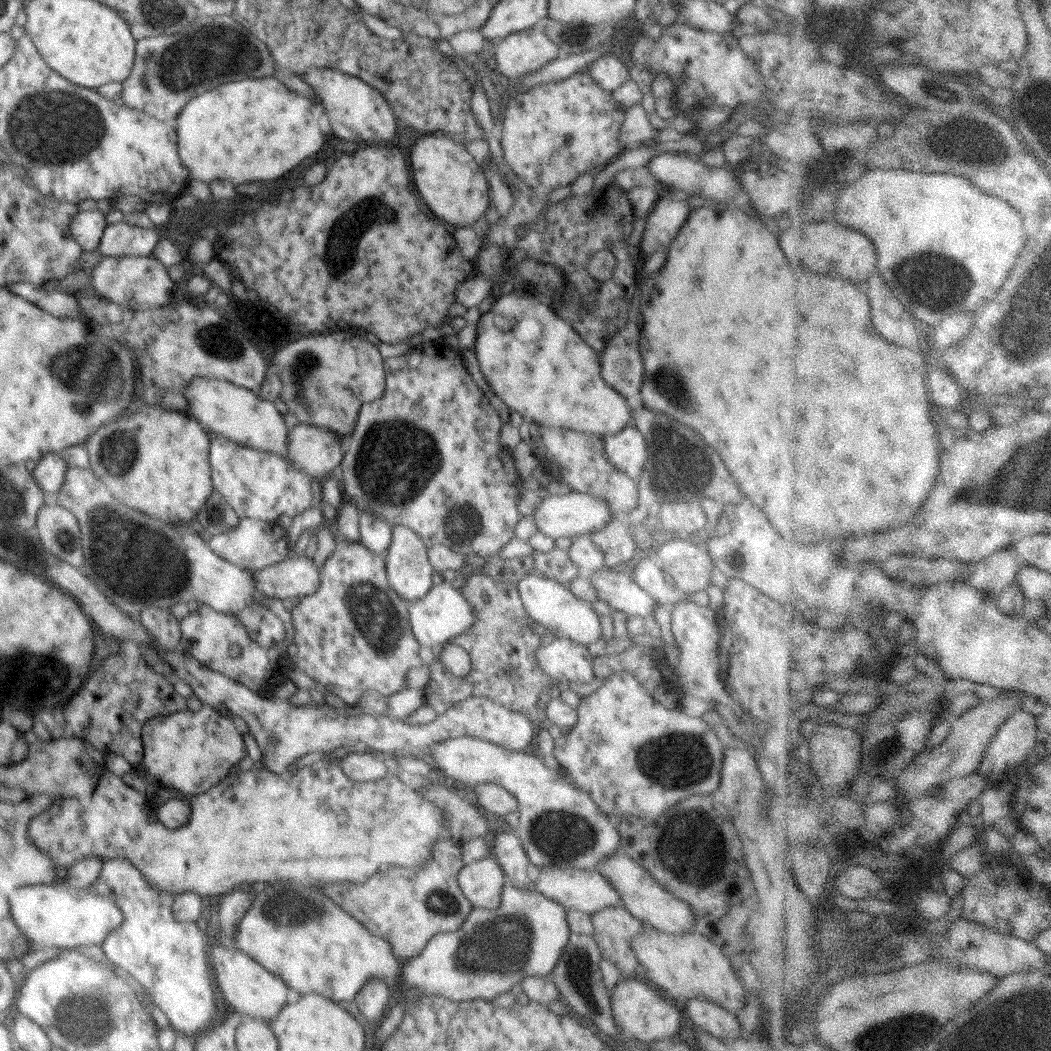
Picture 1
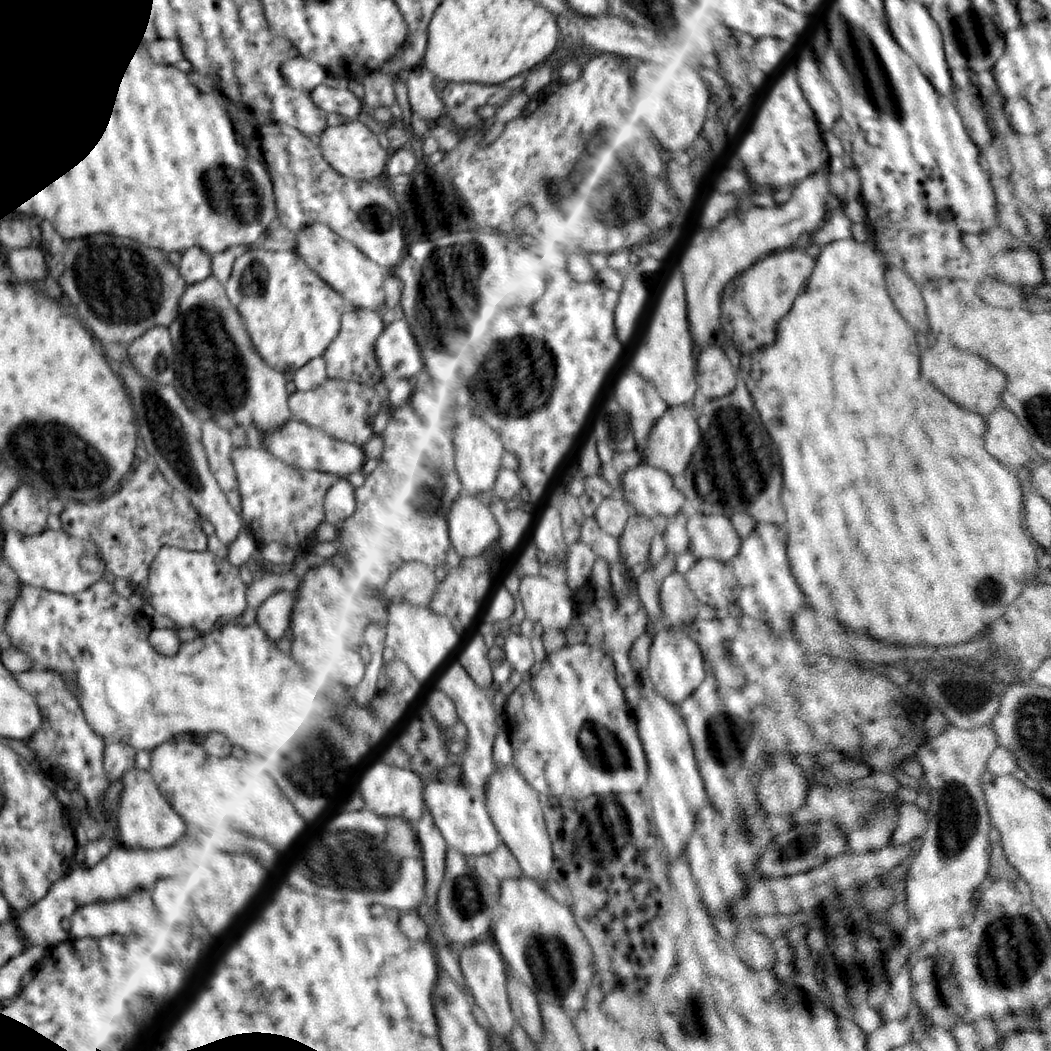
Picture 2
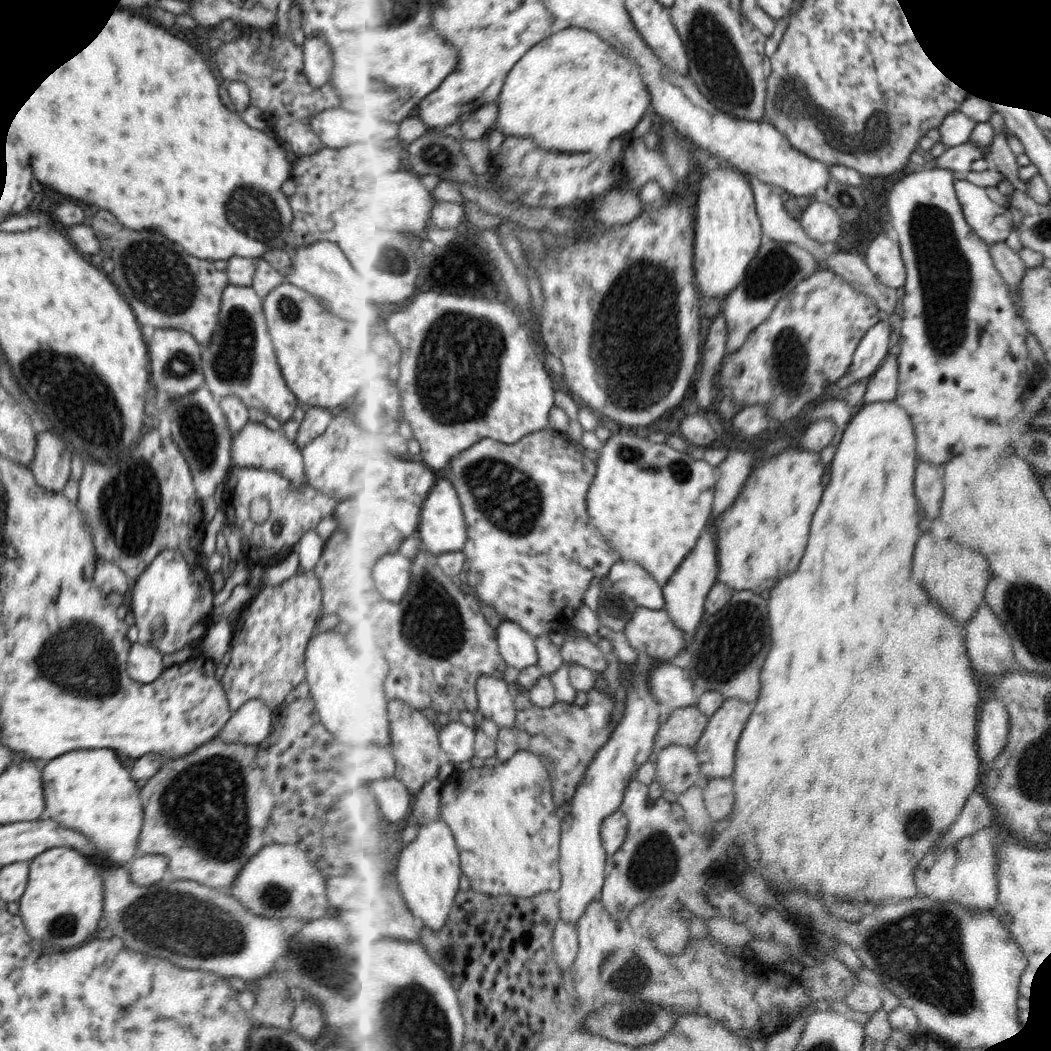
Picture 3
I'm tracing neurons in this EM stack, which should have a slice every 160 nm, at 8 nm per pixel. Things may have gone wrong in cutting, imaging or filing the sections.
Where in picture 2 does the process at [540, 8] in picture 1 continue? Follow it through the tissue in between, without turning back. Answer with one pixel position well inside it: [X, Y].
[752, 14]

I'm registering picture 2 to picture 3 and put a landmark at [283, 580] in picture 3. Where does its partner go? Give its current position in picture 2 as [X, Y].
[304, 546]

